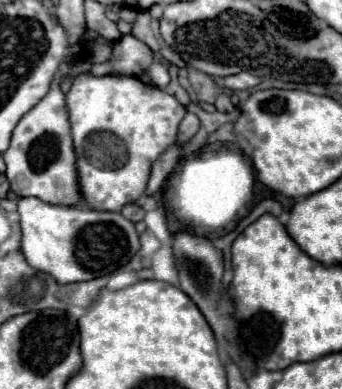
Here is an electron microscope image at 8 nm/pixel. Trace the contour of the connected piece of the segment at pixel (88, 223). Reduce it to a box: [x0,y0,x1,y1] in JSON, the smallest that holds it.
[18,198,140,284]

